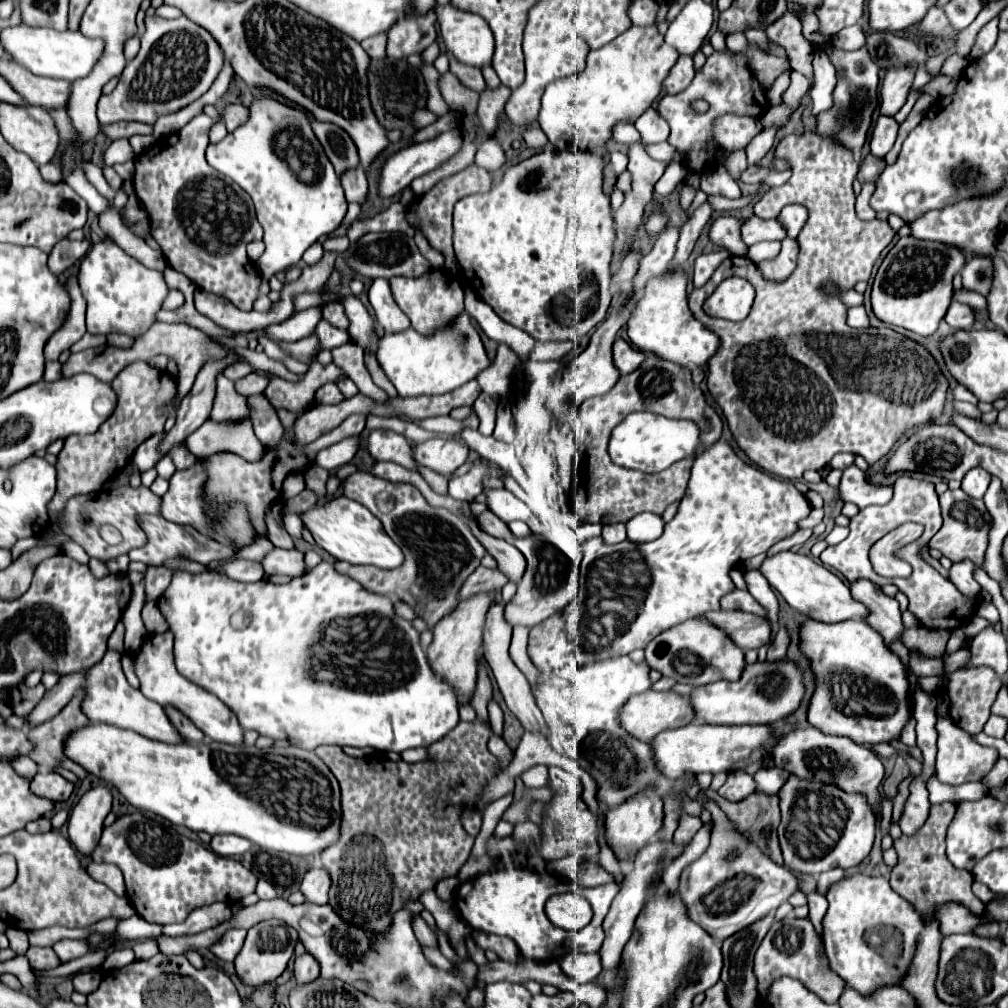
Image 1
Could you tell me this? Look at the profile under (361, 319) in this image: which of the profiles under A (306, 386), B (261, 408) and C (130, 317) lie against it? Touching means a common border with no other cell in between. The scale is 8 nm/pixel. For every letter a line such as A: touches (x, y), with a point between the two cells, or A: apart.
A: apart
B: apart
C: apart

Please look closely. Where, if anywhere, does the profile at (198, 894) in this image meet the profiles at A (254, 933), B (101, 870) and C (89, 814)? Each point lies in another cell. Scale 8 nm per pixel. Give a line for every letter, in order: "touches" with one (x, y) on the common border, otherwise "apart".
A: apart
B: touches (117, 867)
C: touches (98, 841)

